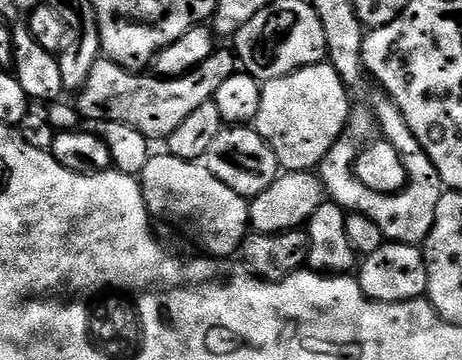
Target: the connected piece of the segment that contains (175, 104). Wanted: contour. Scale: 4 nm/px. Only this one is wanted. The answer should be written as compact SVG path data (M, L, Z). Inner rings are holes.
M232 50L212 52L210 58L206 58L206 62L202 62L192 72L167 78L155 74L144 76L148 74L123 68L110 59L101 58L94 62L94 68L78 93L80 112L89 116L93 122L126 122L137 128L143 136L153 141L163 141L174 134L174 130L178 130L178 126L182 126L182 122L186 122L186 118L190 118L190 114L194 114L202 102L213 99L218 86L222 86L222 82L226 82L226 78L233 76L237 70L238 57Z

